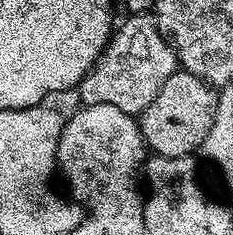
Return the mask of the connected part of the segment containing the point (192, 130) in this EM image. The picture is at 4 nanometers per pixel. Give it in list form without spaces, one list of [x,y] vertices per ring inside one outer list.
[[[178,71],[162,83],[162,91],[154,95],[154,103],[139,114],[140,133],[144,144],[157,157],[187,157],[201,148],[217,106],[217,90],[193,73]]]

